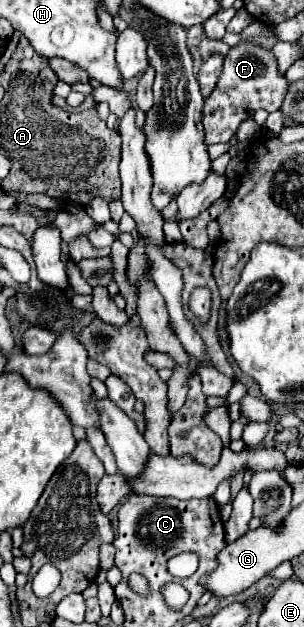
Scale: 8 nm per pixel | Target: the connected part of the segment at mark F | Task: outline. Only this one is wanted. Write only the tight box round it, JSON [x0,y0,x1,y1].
[202,41,288,145]

